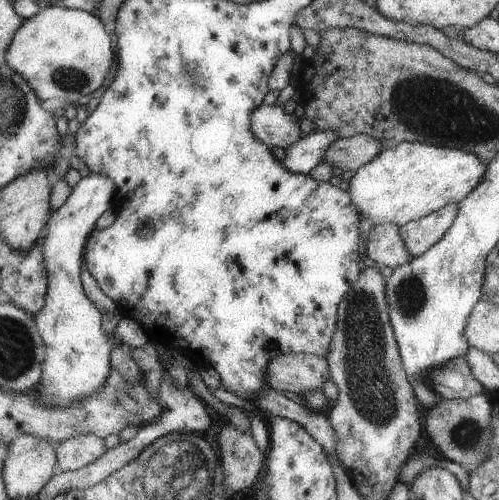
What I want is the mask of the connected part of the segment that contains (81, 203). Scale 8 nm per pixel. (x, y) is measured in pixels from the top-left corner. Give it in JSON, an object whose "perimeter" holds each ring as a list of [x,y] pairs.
{"perimeter":[[[90,172],[89,176],[87,176],[86,178],[82,178],[72,188],[69,198],[55,212],[52,212],[50,214],[50,217],[46,222],[45,231],[41,236],[43,240],[39,241],[43,249],[44,263],[48,274],[48,289],[46,292],[45,304],[43,305],[43,308],[36,315],[34,315],[34,321],[37,325],[41,338],[45,343],[46,357],[44,363],[42,364],[42,375],[40,381],[34,386],[33,391],[38,394],[38,401],[40,403],[43,403],[44,405],[49,405],[50,407],[68,407],[71,403],[74,403],[75,401],[78,401],[79,399],[82,399],[83,397],[89,396],[91,393],[98,391],[102,387],[102,384],[105,382],[107,375],[110,375],[110,370],[112,366],[112,364],[110,363],[111,349],[117,343],[127,343],[130,346],[137,345],[144,348],[148,348],[150,346],[149,337],[146,335],[146,331],[144,330],[142,325],[140,325],[135,319],[129,317],[122,317],[121,320],[118,322],[118,325],[116,326],[114,336],[108,337],[101,327],[102,315],[97,309],[97,306],[95,306],[95,304],[87,297],[87,294],[85,294],[83,284],[81,283],[81,276],[79,275],[81,274],[81,264],[83,264],[84,260],[83,248],[85,248],[85,242],[88,242],[88,236],[91,234],[92,228],[96,226],[96,222],[97,220],[99,220],[101,214],[103,214],[105,210],[111,207],[113,199],[117,195],[118,194],[116,192],[116,184],[108,176],[98,175]]]}

